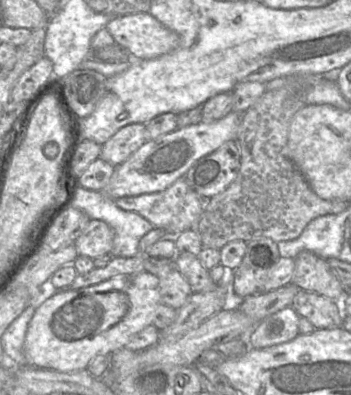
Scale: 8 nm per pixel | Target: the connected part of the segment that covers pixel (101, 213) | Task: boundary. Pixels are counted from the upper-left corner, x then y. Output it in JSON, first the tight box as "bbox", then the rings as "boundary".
{"bbox":[68,187,154,257],"boundary":[[[72,187],[68,205],[84,212],[91,220],[104,221],[111,227],[114,232],[112,257],[138,255],[140,239],[154,227],[138,213],[119,208],[103,191]]]}

